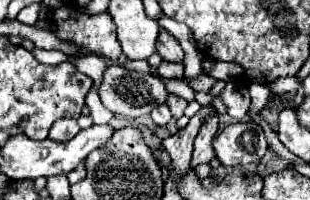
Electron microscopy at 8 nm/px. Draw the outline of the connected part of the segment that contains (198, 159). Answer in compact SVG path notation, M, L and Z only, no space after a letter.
M214 112L210 118L206 118L200 126L200 132L196 136L194 142L194 168L202 162L210 162L214 158L214 148L212 148L212 140L214 134L218 130L218 114Z

